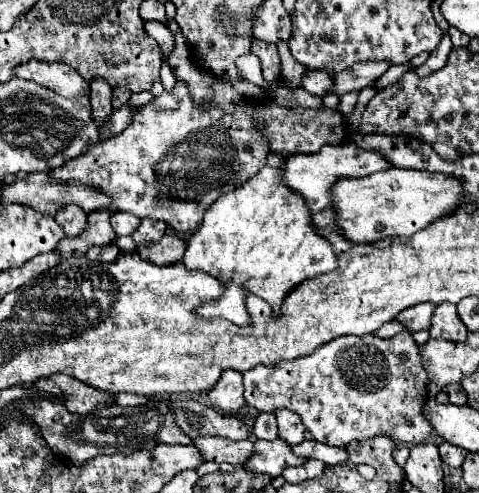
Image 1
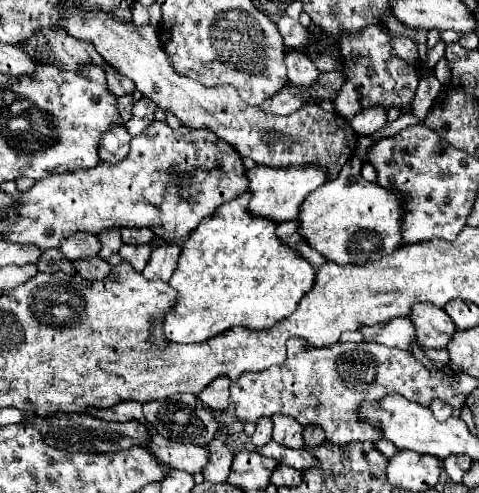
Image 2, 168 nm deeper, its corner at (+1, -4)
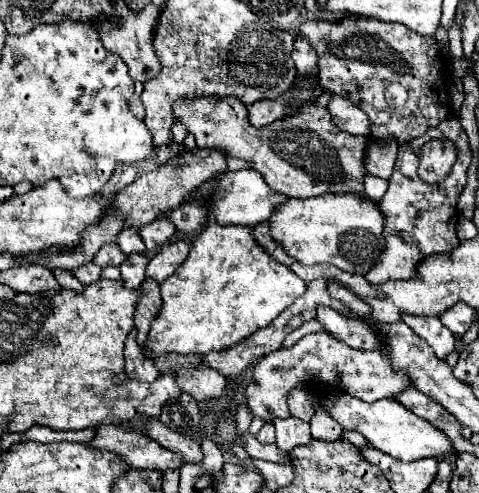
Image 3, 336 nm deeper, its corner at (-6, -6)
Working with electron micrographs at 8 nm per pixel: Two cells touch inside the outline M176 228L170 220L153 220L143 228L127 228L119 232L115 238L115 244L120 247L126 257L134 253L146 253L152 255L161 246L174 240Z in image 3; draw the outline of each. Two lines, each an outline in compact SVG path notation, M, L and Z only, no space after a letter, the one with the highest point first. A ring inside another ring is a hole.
M160 219L153 220L151 224L146 224L143 228L138 229L140 238L144 241L146 254L152 255L158 251L161 246L174 240L176 228L170 220Z
M127 228L119 232L115 238L115 244L120 247L126 257L134 253L146 253L144 241L141 240L138 229Z

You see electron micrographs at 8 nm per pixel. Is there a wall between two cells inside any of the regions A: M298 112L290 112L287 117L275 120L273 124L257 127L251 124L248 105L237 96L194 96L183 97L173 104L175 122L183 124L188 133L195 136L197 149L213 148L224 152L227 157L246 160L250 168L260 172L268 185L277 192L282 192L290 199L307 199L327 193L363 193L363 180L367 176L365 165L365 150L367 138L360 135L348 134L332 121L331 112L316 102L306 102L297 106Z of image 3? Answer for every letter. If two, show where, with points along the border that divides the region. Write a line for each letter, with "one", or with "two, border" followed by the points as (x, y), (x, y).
A: one

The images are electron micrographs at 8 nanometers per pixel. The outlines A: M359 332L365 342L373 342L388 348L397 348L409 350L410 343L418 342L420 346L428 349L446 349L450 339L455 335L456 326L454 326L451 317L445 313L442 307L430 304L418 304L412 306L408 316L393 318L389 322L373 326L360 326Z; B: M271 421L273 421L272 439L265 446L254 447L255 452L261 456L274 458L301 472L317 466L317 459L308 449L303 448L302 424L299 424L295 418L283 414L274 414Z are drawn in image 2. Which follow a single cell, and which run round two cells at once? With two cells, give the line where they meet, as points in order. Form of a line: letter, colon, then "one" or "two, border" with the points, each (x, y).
A: two, border (408, 316), (414, 327), (416, 340)
B: two, border (271, 439), (287, 447), (302, 447)

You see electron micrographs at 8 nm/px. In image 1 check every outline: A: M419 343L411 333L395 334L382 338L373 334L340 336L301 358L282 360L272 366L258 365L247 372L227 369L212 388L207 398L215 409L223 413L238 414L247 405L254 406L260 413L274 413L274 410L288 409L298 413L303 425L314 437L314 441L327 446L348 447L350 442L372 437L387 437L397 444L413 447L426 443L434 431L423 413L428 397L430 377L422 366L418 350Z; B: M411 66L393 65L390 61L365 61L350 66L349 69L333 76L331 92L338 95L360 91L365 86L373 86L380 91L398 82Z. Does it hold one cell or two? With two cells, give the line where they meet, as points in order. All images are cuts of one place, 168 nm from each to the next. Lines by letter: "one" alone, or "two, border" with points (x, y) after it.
A: two, border (243, 372), (242, 392), (247, 404)
B: two, border (393, 65), (379, 76), (373, 85)

